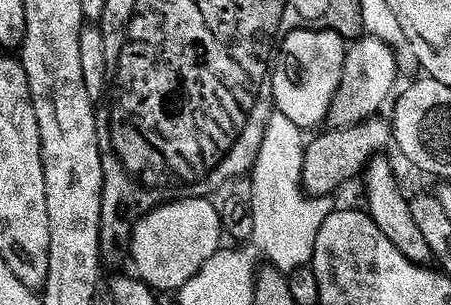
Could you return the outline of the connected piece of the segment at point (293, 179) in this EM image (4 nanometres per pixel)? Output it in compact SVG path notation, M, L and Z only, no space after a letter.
M272 112L265 124L265 136L261 136L261 148L257 148L255 163L249 171L251 178L251 198L249 205L253 216L253 232L249 239L250 245L255 245L259 254L264 254L266 261L276 269L290 272L299 266L308 265L311 261L313 244L317 240L317 228L329 216L333 209L332 199L327 196L308 196L303 188L303 147L305 145L304 131L289 116L278 112Z

